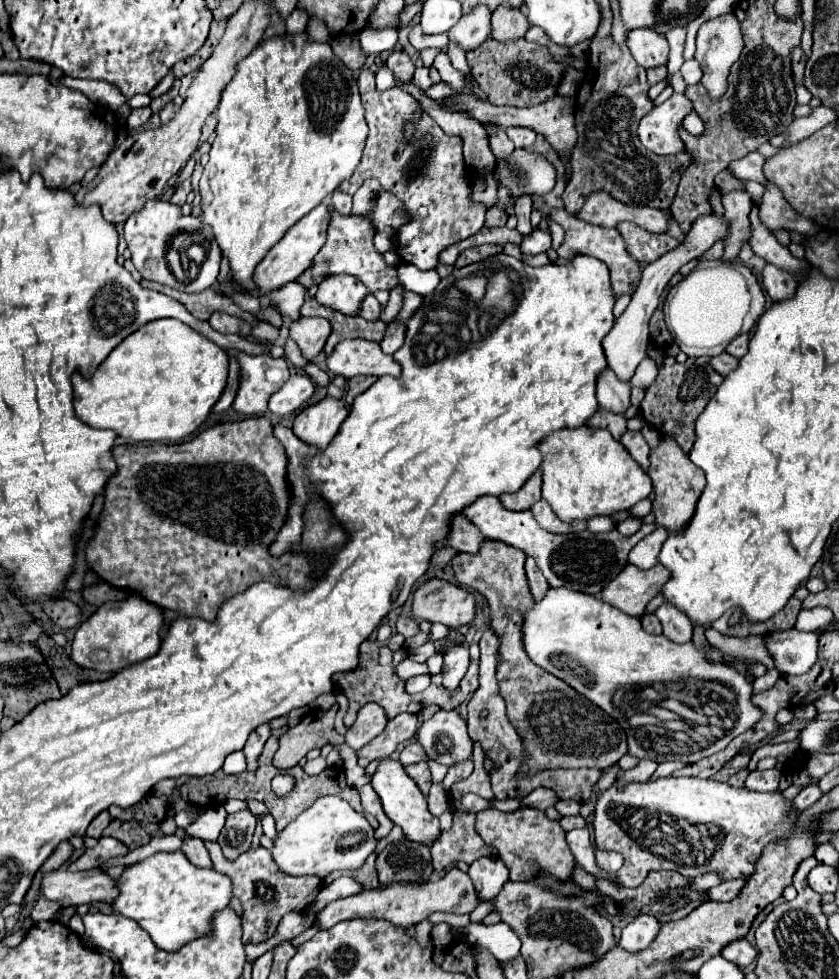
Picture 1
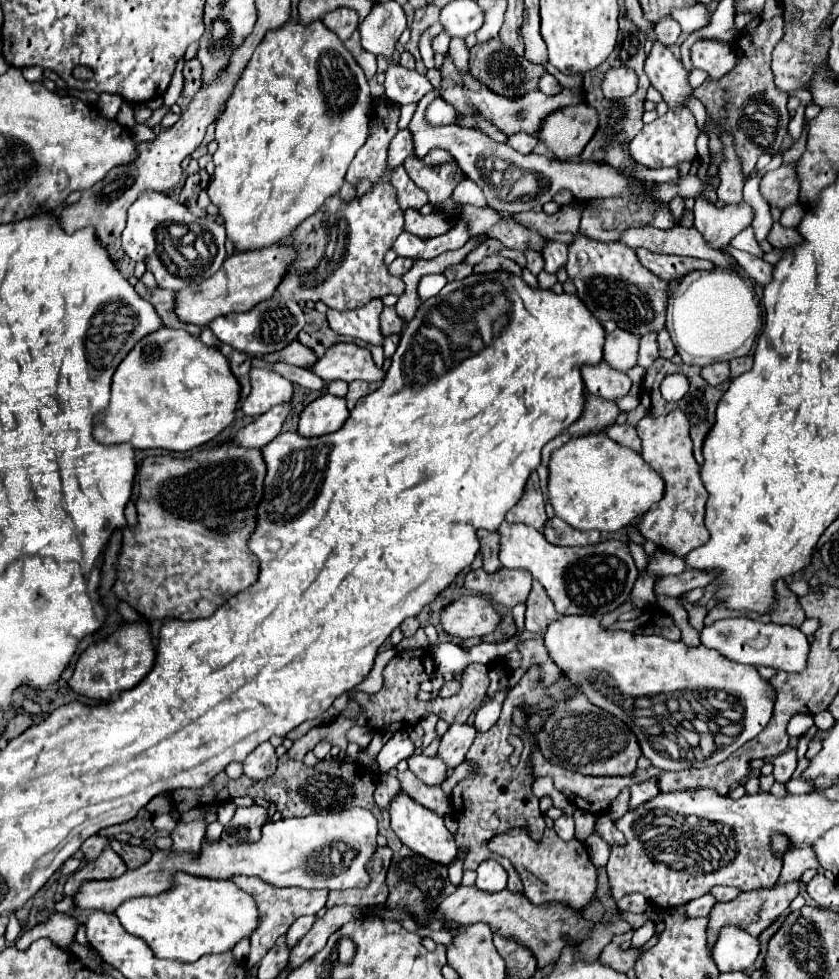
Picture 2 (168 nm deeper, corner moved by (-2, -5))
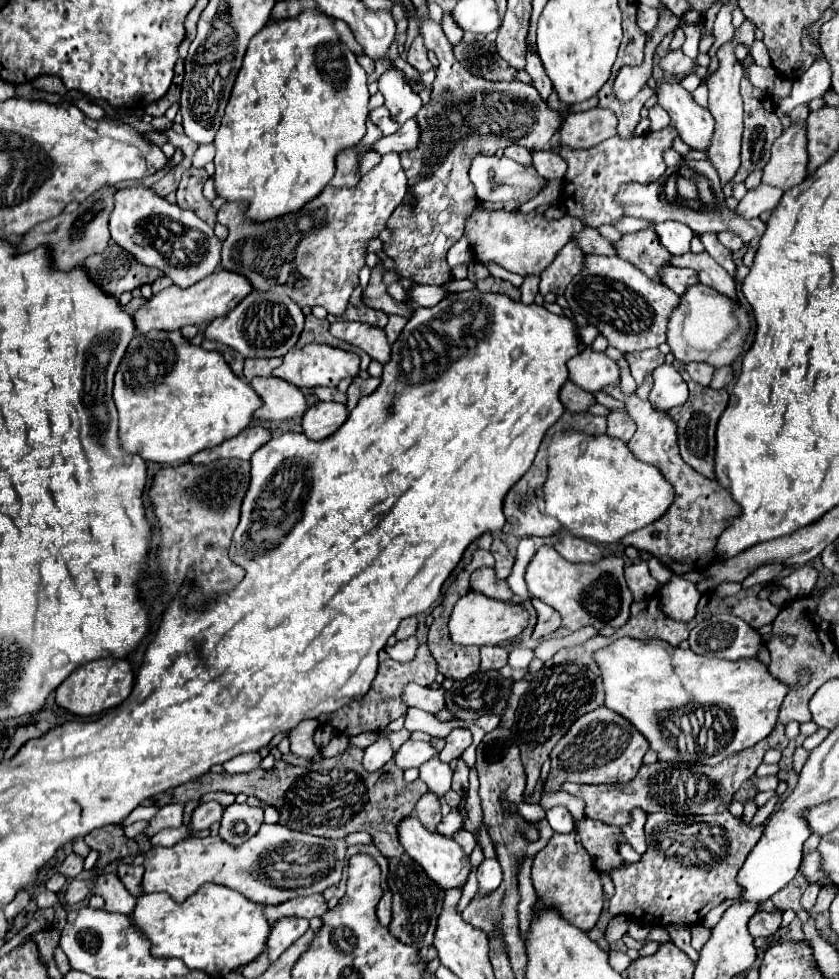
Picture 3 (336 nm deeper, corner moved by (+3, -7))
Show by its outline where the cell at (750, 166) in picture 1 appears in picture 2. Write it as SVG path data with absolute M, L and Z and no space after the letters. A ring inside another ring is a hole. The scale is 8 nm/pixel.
M804 121L802 127L804 127L802 129L802 137L784 153L784 163L790 163L790 161L796 161L796 159L802 157L802 153L806 149L806 139L808 139L808 125L806 125L806 121Z

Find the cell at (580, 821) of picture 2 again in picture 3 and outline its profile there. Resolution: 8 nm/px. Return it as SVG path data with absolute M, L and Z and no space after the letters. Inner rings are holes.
M585 817L581 821L575 821L575 831L579 833L583 847L593 857L597 869L609 873L613 867L625 863L615 851L615 845L623 841L619 827L611 827L601 821L593 821Z

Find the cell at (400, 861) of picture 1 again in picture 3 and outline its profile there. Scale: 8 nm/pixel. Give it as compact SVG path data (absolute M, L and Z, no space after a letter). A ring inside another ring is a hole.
M407 853L395 859L389 859L389 877L387 877L389 889L393 893L393 919L389 923L389 931L397 935L403 943L409 943L417 949L427 947L433 943L433 935L437 929L437 919L443 911L443 899L445 891L433 883L423 867L413 861Z

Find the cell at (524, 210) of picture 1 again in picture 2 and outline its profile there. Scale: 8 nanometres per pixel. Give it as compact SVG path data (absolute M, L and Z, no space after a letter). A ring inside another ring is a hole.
M528 249L524 255L526 255L526 259L528 259L528 263L526 263L528 271L530 271L532 275L538 275L538 273L542 271L542 267L544 267L544 261L542 261L542 257L540 257L538 253L530 251L530 249Z

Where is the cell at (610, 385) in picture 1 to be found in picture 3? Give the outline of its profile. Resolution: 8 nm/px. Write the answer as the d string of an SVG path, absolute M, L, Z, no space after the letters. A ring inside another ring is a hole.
M591 347L567 361L569 379L589 393L599 393L609 385L619 383L619 367L605 353L595 353Z

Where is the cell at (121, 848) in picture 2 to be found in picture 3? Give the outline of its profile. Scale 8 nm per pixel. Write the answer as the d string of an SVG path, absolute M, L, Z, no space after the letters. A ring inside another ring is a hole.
M123 861L117 863L117 875L119 875L121 883L123 883L135 897L143 895L141 887L139 887L143 871L145 871L143 865L129 865L129 863L123 863Z

